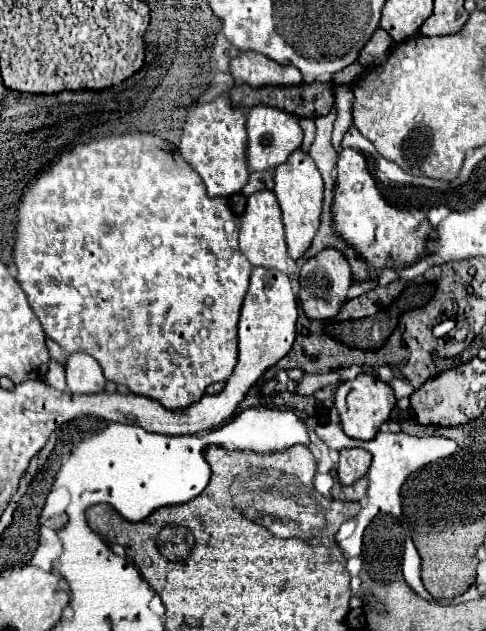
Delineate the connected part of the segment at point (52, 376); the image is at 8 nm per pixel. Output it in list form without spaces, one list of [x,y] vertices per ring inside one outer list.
[[[49,358],[49,370],[45,374],[45,380],[55,390],[65,390],[67,388],[67,384],[65,384],[65,368],[63,368],[63,364],[59,360]]]

